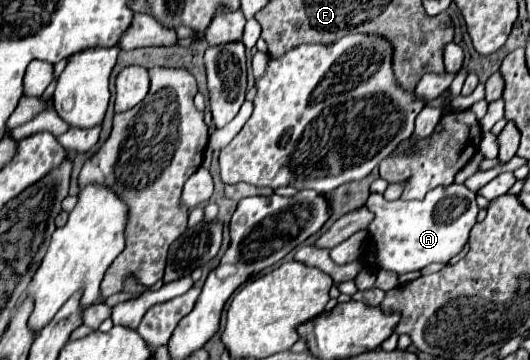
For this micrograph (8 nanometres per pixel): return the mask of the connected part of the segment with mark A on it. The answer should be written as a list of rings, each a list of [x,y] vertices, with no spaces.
[[[465,184],[437,186],[425,200],[413,202],[387,202],[383,194],[373,192],[367,200],[367,208],[375,214],[369,224],[371,252],[365,252],[365,262],[379,270],[391,270],[397,274],[421,270],[431,262],[445,264],[449,258],[459,254],[469,242],[469,232],[477,222],[479,206],[475,202],[475,192]]]

